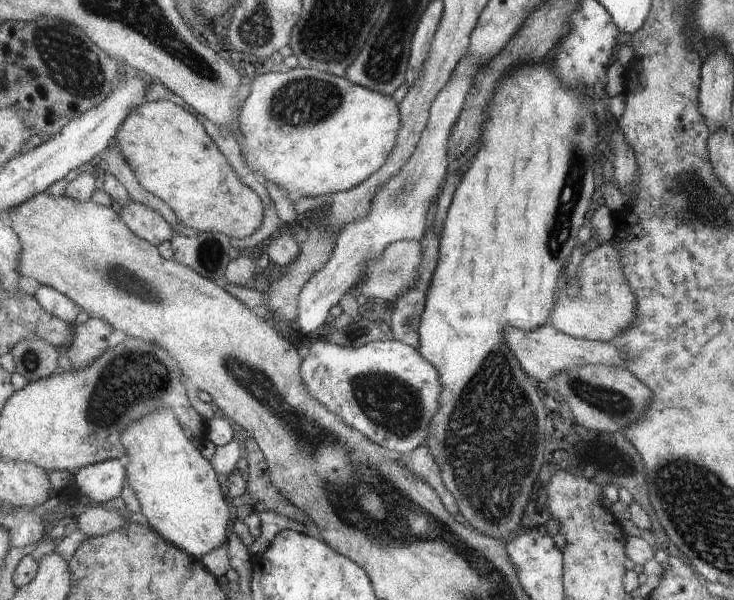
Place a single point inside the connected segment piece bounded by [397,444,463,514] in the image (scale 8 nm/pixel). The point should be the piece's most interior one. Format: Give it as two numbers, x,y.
421,461

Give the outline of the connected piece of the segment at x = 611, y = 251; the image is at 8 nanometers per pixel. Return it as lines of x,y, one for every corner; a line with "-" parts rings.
614,236
604,244
589,245
577,278
574,281
564,278
557,304
551,313
552,326
577,339
610,343
636,321
637,302
623,271
621,242

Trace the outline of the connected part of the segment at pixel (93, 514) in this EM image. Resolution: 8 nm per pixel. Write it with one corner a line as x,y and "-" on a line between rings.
101,506
89,508
75,521
79,524
78,530
83,532
88,539
107,535
128,522
119,512
116,516
111,516
109,510

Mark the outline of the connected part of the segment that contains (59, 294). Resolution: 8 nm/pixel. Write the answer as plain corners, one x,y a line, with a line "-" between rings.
41,285
35,296
42,303
42,306
54,316
60,317
63,321
74,324
78,316
84,310
73,298
62,291
48,285

